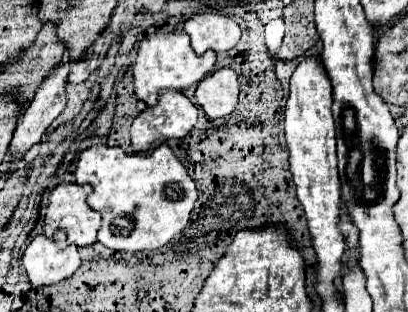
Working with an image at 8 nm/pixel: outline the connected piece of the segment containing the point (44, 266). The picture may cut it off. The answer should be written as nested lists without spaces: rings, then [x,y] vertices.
[[[60,231],[52,239],[36,235],[24,251],[24,267],[34,287],[64,281],[80,267],[80,253],[76,245],[66,243]]]

